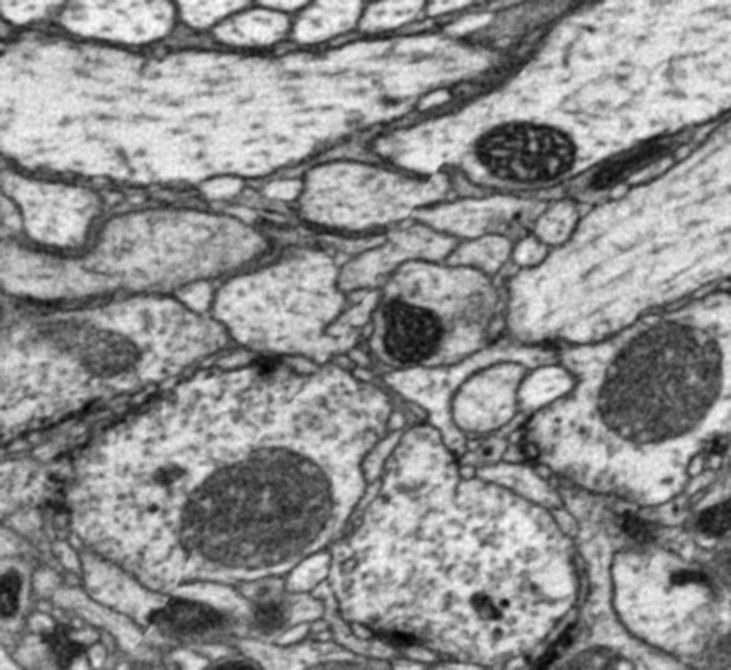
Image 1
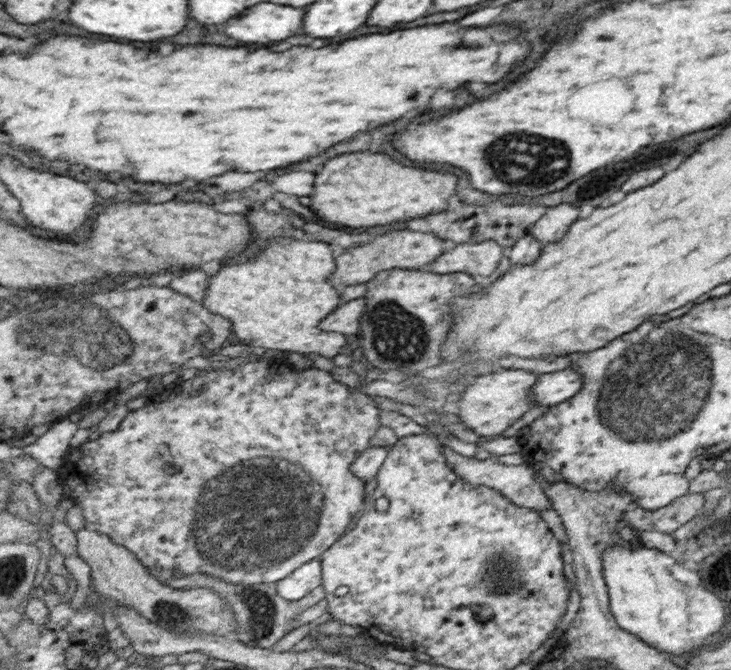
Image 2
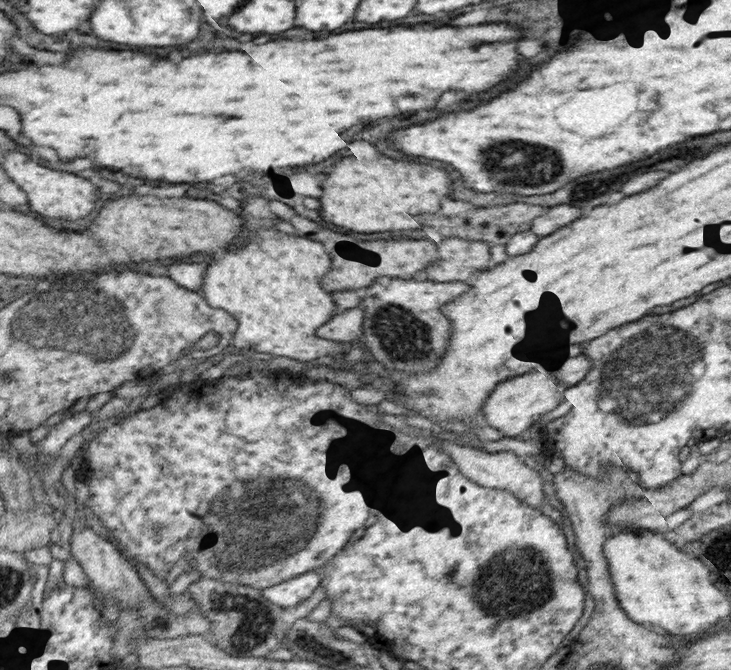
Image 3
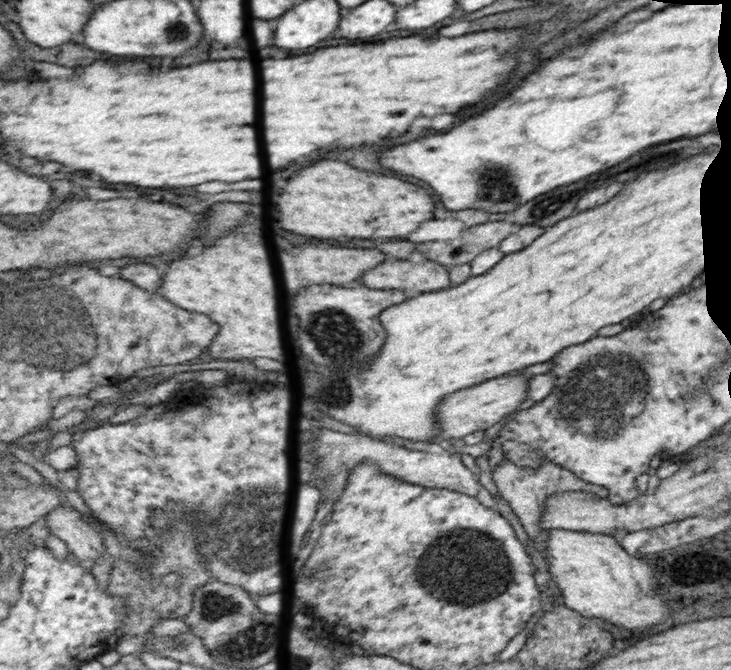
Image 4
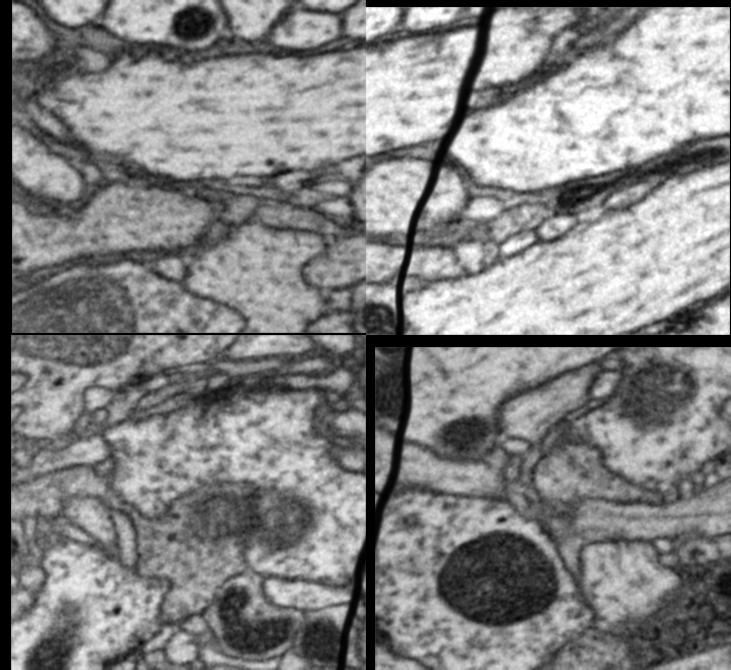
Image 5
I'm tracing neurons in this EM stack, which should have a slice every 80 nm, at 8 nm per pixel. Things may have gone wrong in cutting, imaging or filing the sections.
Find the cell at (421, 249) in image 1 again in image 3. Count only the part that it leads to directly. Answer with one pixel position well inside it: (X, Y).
(356, 268)

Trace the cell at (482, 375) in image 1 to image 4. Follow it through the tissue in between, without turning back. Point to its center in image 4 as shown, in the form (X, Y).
(480, 407)

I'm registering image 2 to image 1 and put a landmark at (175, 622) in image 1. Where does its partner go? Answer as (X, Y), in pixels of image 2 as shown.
(171, 628)

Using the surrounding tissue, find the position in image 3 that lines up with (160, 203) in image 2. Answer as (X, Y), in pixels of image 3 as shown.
(168, 200)

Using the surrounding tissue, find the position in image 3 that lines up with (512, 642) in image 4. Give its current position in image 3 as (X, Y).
(556, 657)

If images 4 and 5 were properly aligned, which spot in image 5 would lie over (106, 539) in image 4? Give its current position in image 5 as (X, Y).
(132, 537)

